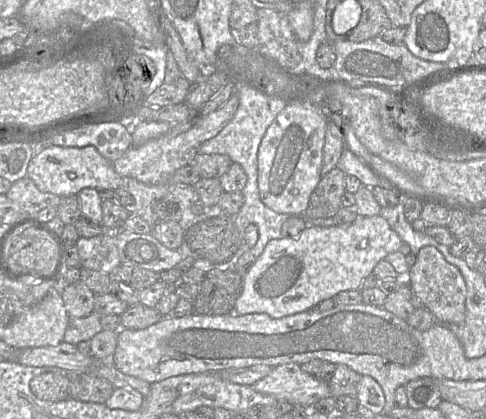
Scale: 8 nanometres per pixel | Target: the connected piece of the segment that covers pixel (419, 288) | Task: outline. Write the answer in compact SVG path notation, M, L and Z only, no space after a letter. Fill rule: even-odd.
M425 246L417 254L416 263L405 277L414 297L428 309L438 323L457 326L463 323L466 315L466 282L459 269L448 263L442 253L433 246Z

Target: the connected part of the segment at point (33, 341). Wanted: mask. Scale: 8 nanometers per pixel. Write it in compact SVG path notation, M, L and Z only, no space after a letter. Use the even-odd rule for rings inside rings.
M51 291L39 303L15 316L4 330L1 340L15 349L57 346L63 342L69 321L70 316L65 308L62 295Z

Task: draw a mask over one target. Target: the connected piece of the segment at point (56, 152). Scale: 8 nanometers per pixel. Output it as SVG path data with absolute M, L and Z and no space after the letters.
M47 145L32 156L27 167L27 177L34 182L40 191L60 197L77 195L84 188L115 190L125 187L126 181L114 170L112 162L103 157L91 145L84 147Z

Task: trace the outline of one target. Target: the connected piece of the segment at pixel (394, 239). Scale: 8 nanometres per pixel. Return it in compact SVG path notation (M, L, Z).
M381 216L358 218L350 225L321 227L308 225L297 237L270 240L263 253L243 277L243 288L235 302L233 313L245 315L266 313L278 319L314 309L320 302L347 290L361 290L362 282L373 273L375 266L403 244L399 235Z

